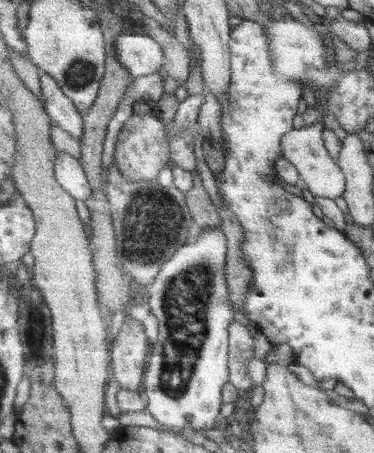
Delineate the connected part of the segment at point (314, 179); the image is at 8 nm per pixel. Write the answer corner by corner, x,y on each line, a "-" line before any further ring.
323,122
292,130
284,136
284,158
288,159
300,173
301,184
307,187
313,196
323,198
345,197
348,190
348,179
342,170
340,162
331,156
327,148

